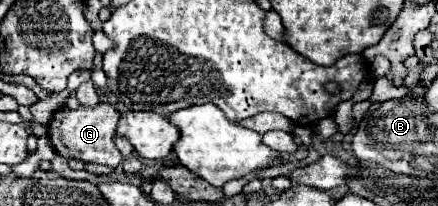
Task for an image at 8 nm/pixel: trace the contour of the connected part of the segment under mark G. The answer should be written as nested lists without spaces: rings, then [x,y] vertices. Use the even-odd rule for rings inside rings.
[[[99,103],[95,107],[79,107],[67,109],[61,107],[55,111],[51,125],[49,125],[49,139],[55,151],[67,159],[81,159],[85,163],[99,163],[117,167],[123,161],[123,155],[113,143],[113,135],[119,123],[119,113],[109,103]]]

